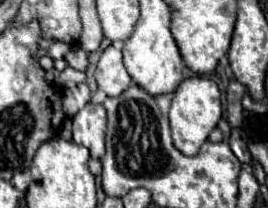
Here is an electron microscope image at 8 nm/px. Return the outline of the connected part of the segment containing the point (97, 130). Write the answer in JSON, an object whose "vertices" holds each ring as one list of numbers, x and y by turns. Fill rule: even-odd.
{"vertices":[[87,102,73,116,73,142,85,146,93,158,101,158,105,154,105,126,105,108,101,104]]}

